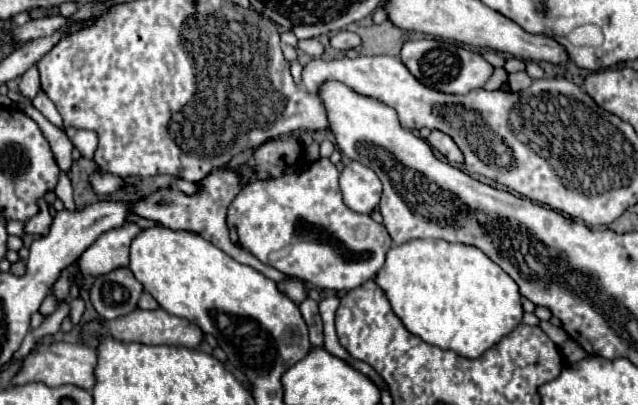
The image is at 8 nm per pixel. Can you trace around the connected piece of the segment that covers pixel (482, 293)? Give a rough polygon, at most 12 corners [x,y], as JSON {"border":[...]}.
{"border":[[393,246],[375,276],[405,328],[479,358],[523,320],[479,248]]}

